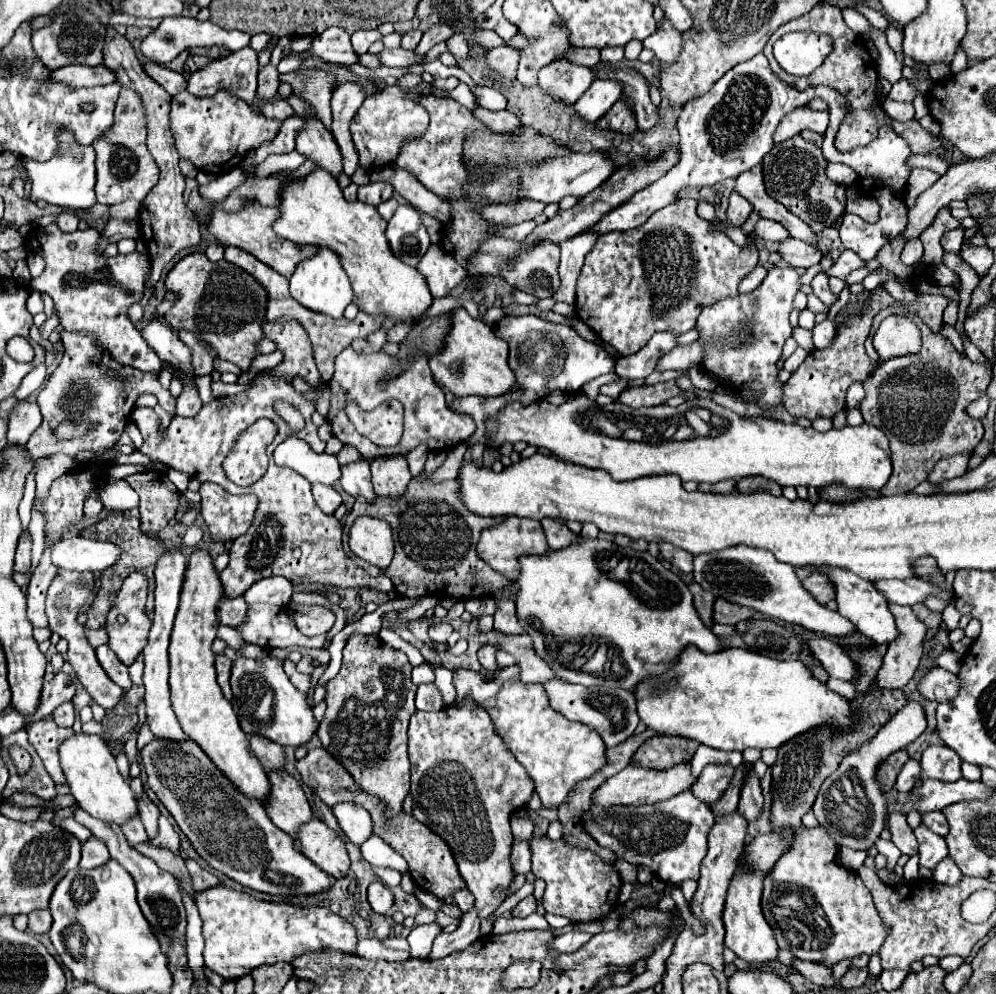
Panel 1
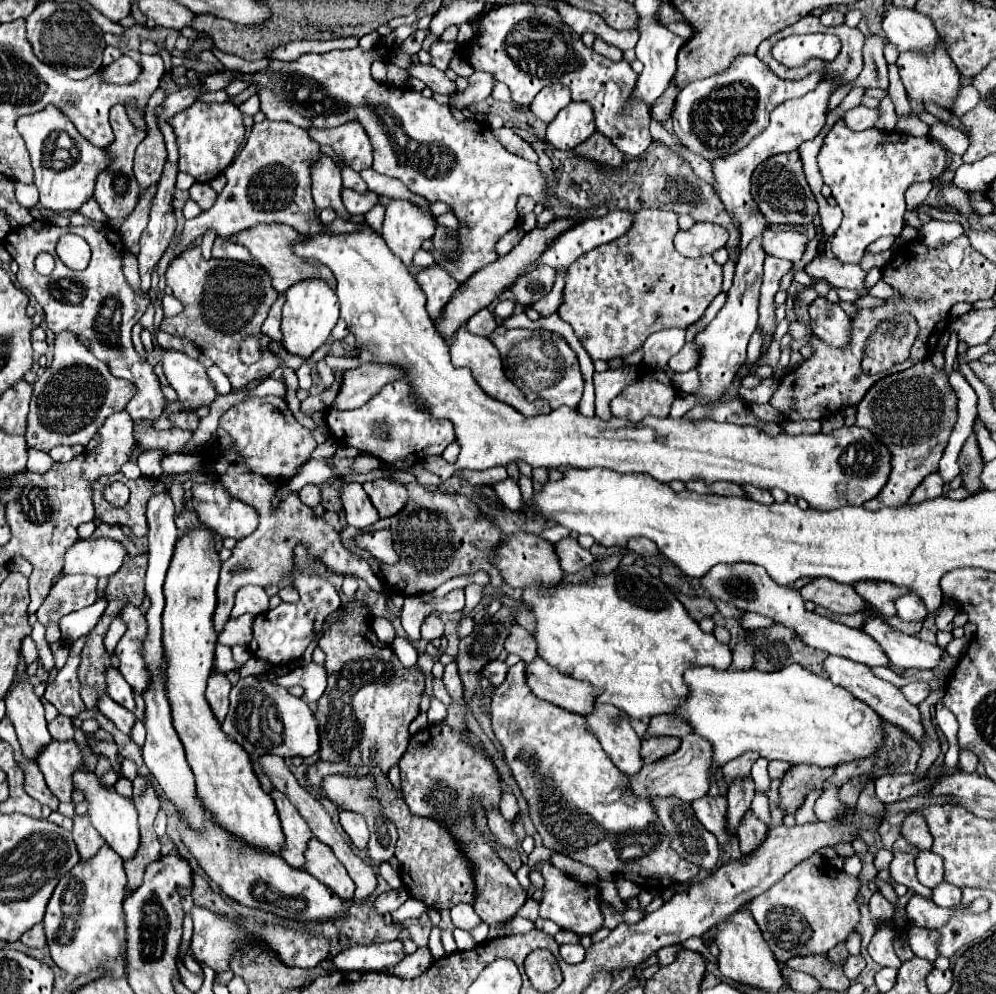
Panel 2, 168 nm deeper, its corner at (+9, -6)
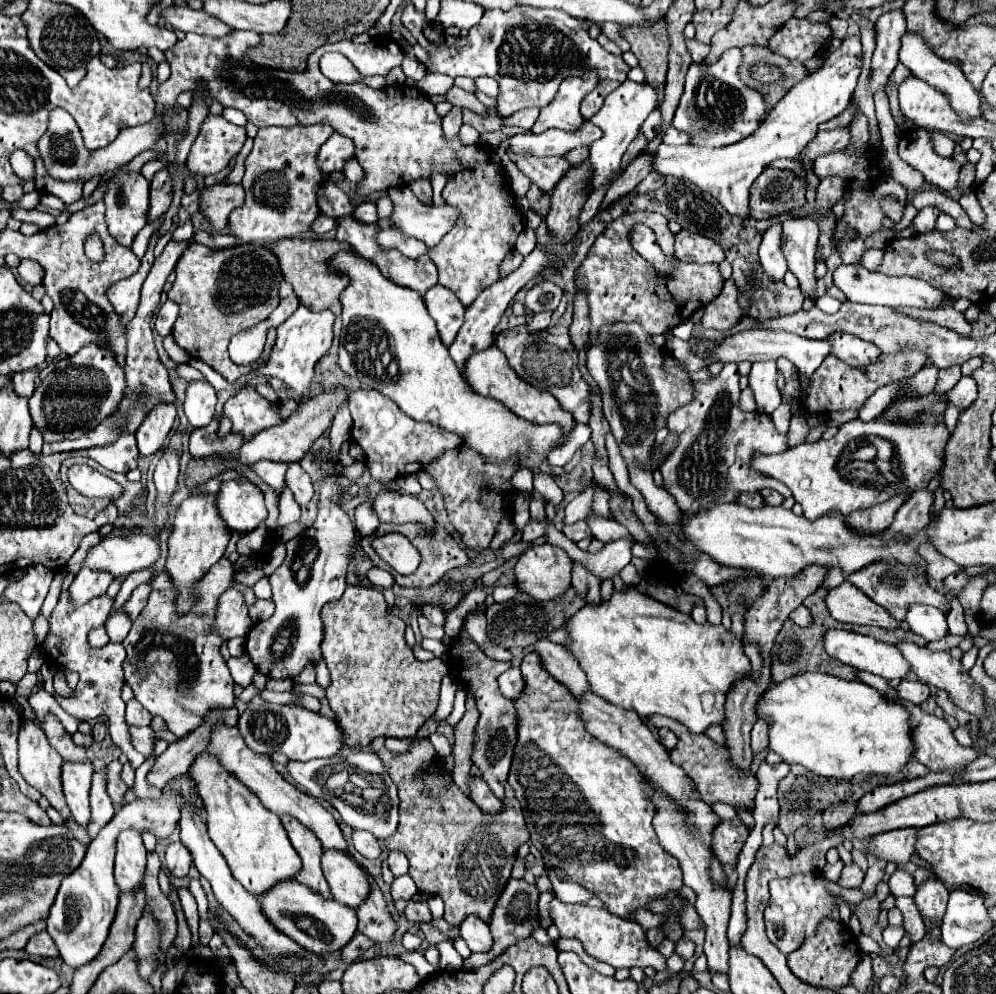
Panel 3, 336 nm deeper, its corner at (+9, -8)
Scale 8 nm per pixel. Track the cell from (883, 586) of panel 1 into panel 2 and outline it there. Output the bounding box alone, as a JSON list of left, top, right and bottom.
[896,593,926,621]

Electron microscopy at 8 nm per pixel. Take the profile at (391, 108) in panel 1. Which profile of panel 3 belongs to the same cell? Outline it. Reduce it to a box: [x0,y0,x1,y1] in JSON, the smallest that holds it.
[318,133,356,175]

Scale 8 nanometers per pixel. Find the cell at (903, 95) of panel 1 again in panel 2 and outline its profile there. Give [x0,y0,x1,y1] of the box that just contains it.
[842,105,878,131]

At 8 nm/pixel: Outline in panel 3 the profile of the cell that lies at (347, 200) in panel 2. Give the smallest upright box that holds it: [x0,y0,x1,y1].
[320,181,354,219]

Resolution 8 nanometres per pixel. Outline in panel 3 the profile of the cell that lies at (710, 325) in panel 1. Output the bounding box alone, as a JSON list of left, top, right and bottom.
[760,225,788,281]

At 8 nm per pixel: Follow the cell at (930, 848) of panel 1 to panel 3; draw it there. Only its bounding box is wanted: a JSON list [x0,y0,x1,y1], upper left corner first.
[914,873,950,921]

